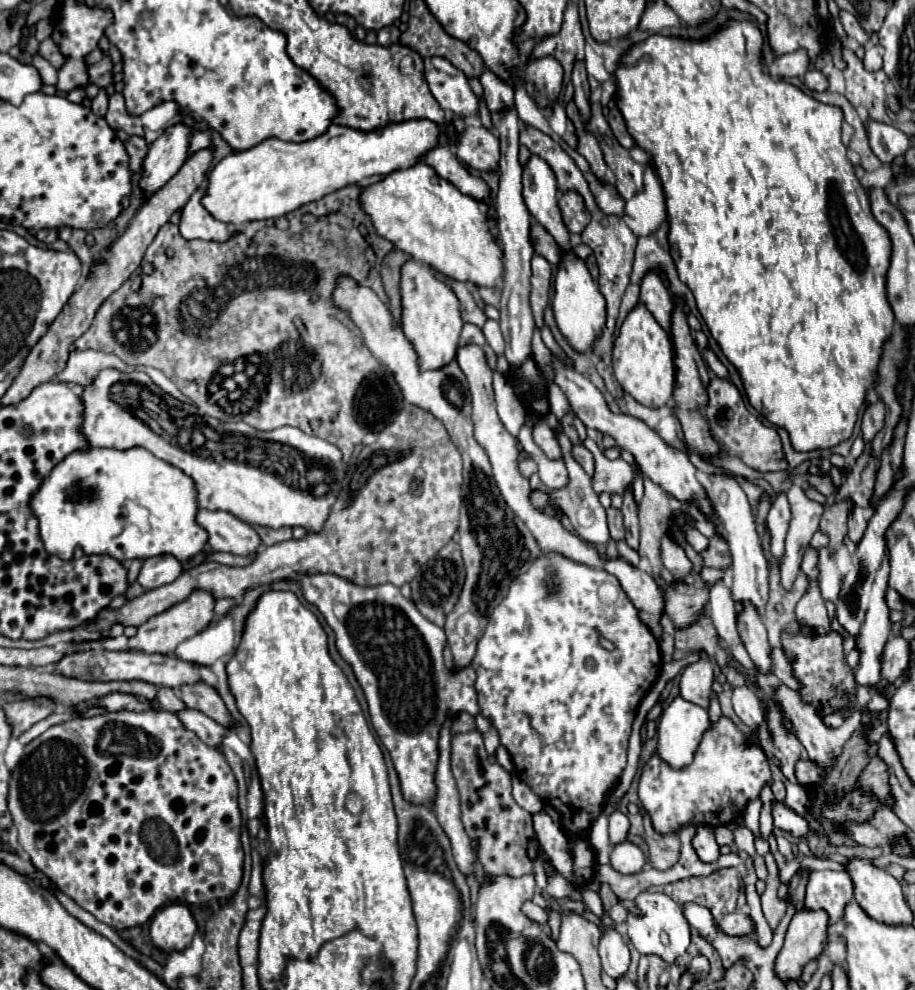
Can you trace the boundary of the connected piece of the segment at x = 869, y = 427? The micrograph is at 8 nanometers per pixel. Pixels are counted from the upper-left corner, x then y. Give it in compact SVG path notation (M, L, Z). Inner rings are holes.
M878 400L874 404L868 404L864 416L862 416L862 434L864 434L864 442L870 442L878 430L882 430L884 426L884 402Z

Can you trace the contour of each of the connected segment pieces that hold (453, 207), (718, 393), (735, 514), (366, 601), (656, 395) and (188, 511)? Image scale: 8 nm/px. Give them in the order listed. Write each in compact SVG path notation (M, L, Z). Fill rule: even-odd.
M418 162L412 168L396 170L384 180L366 186L364 192L360 194L360 202L362 208L370 214L376 232L382 238L390 240L398 250L410 254L412 258L432 266L434 270L454 280L462 280L462 282L470 280L472 284L486 288L494 288L498 284L498 278L504 272L504 262L502 262L504 252L494 232L498 226L496 216L490 214L490 206L486 202L462 194L454 184L440 178L432 166Z
M712 376L706 392L708 392L708 404L704 406L704 416L710 424L710 430L712 430L714 438L718 438L726 446L728 452L732 452L744 464L748 464L750 468L760 470L760 472L772 472L772 470L778 470L778 468L788 468L778 432L770 426L764 426L746 408L744 400L742 400L742 394L738 392L738 388L732 382L722 380L718 376Z
M712 474L710 476L712 488L710 488L710 500L722 518L722 526L726 530L726 542L730 546L732 556L732 598L736 604L736 610L742 610L742 604L748 600L758 610L766 606L766 594L768 594L768 562L762 552L760 536L756 532L756 518L752 514L752 508L748 504L748 498L734 476L728 474Z
M296 572L294 582L300 586L306 602L314 604L324 614L328 626L334 630L336 648L342 660L346 660L352 666L354 676L366 696L372 726L394 762L404 800L408 800L410 804L434 804L434 798L436 798L434 774L438 764L440 728L450 716L456 716L458 712L468 712L472 716L480 712L476 690L474 690L474 680L476 680L474 668L468 666L466 672L450 672L446 668L442 658L442 650L446 646L444 630L434 626L430 620L426 620L416 610L416 606L400 594L400 590L394 584L358 586L336 574L310 576L304 572ZM334 602L342 604L344 608L342 620L334 614Z
M644 304L632 308L626 316L620 336L614 340L612 348L612 372L616 382L622 386L626 394L630 394L636 402L648 408L660 408L672 402L672 386L674 386L674 360L672 346L668 334L654 320Z
M90 448L66 456L34 494L32 510L40 522L40 538L46 550L66 560L72 558L76 546L82 546L86 554L110 554L120 562L158 554L174 554L184 562L196 556L208 540L208 532L196 522L194 480L144 448L124 452ZM126 500L148 508L148 532L126 524Z

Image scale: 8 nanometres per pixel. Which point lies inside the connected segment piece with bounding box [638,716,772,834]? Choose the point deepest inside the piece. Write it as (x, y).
(726, 773)

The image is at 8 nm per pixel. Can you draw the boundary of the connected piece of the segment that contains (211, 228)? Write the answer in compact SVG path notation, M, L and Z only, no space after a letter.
M204 188L196 190L188 204L182 208L182 222L180 222L180 234L188 240L200 238L200 240L212 240L212 242L226 242L228 238L236 236L236 230L230 230L228 224L216 220L204 206L202 196L206 194Z

